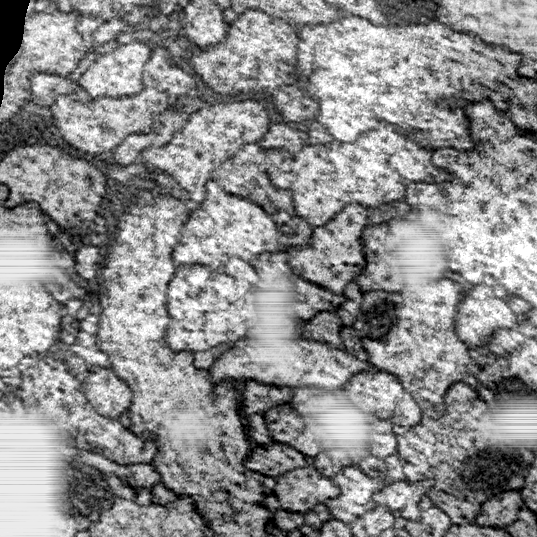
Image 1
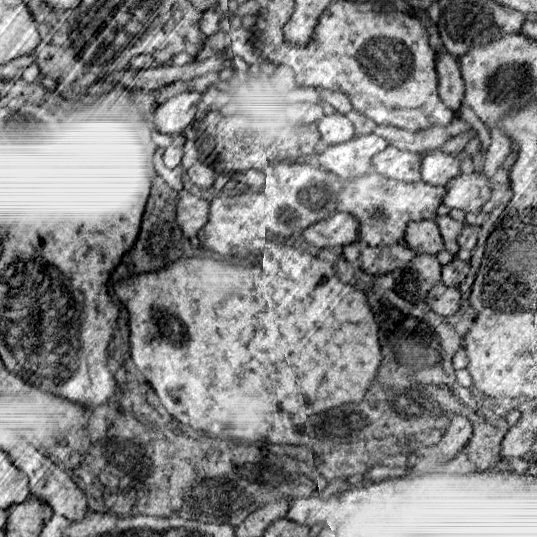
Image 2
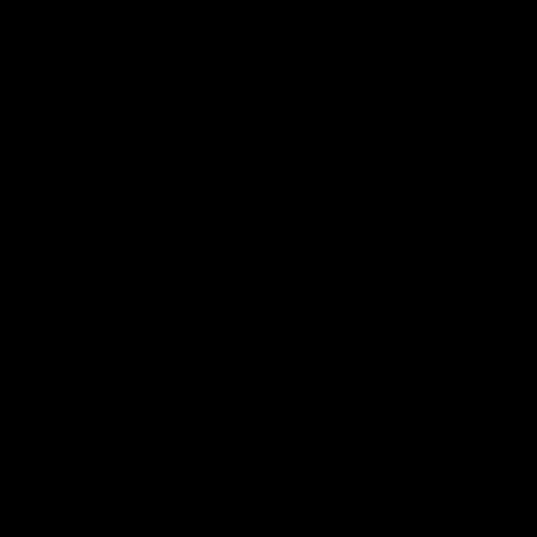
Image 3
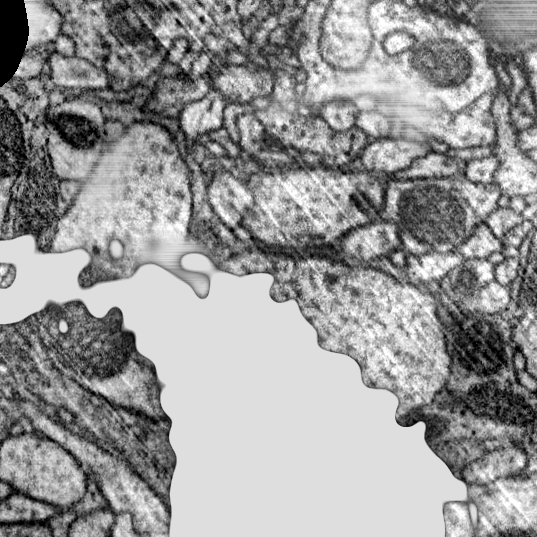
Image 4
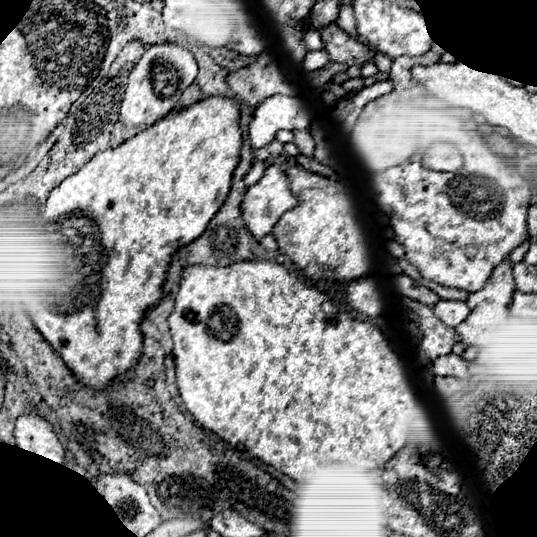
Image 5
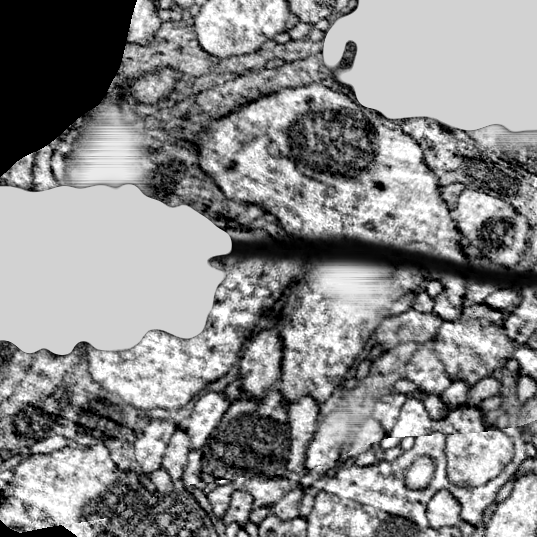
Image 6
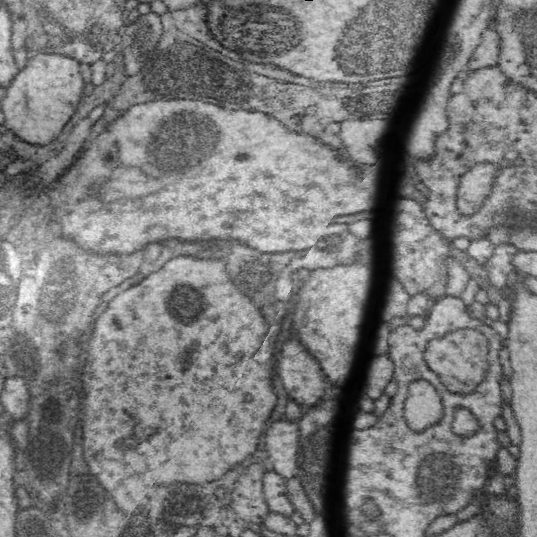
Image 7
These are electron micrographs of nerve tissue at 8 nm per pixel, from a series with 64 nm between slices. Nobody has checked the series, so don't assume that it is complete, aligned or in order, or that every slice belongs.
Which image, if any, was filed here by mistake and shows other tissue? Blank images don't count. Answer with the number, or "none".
1

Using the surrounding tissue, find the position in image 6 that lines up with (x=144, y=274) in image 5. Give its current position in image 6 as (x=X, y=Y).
(x=314, y=219)

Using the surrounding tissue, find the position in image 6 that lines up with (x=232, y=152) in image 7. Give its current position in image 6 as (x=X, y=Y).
(x=363, y=173)

